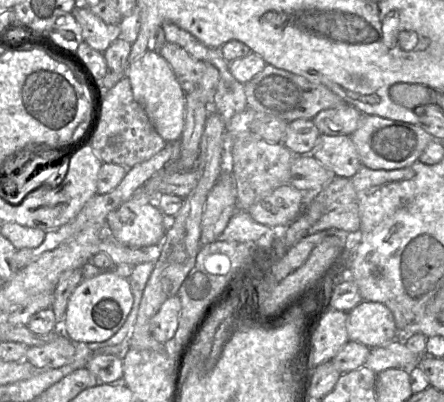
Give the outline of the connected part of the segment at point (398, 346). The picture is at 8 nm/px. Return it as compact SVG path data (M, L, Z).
M395 339L386 346L372 348L366 366L376 374L390 368L409 370L418 365L420 356L414 354L403 340Z

